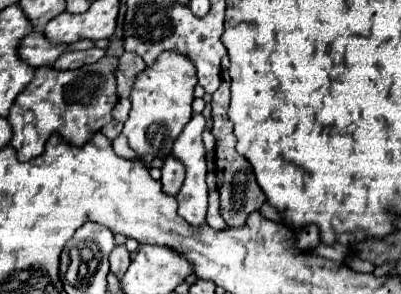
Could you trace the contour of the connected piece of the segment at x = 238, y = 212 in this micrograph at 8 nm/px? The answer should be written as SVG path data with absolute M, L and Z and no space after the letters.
M222 81L218 91L212 95L212 119L214 127L212 133L216 137L216 177L218 177L218 193L220 193L220 213L226 219L228 227L242 227L246 223L246 217L252 211L258 211L262 203L266 201L266 195L256 183L254 171L250 163L236 153L236 139L232 133L232 123L228 121L228 103L230 103L230 83Z

